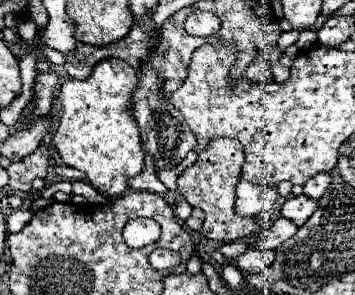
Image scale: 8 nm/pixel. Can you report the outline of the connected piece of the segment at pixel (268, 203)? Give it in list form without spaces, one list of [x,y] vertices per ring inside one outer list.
[[[241,179],[237,183],[237,199],[235,211],[243,217],[253,217],[263,211],[269,211],[277,201],[277,185],[257,185]]]

